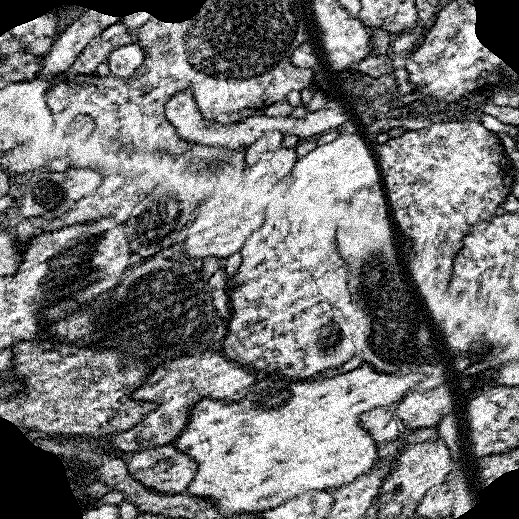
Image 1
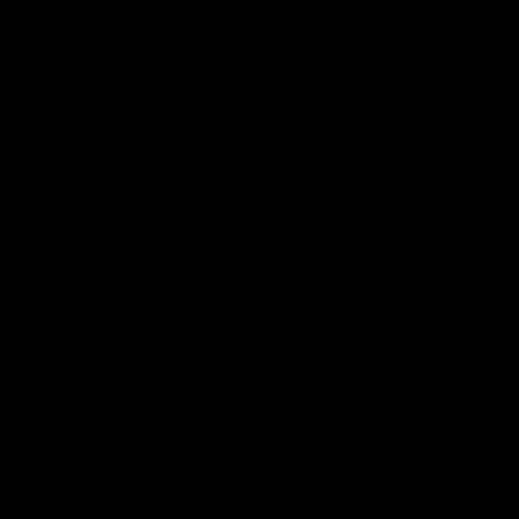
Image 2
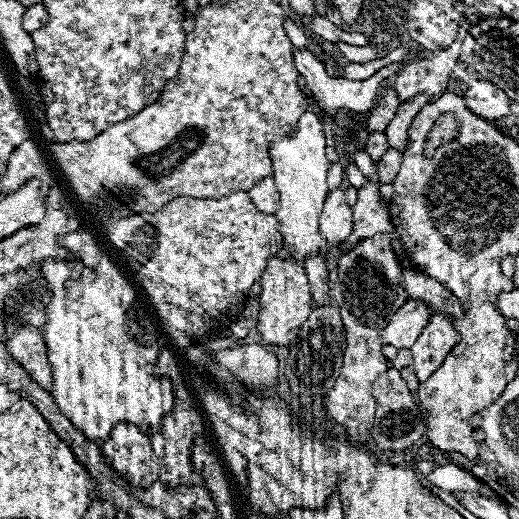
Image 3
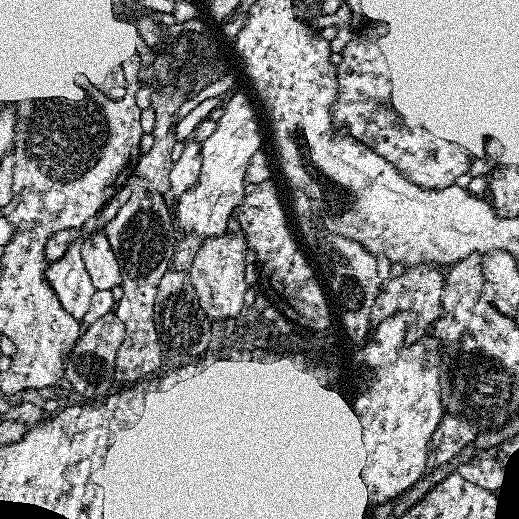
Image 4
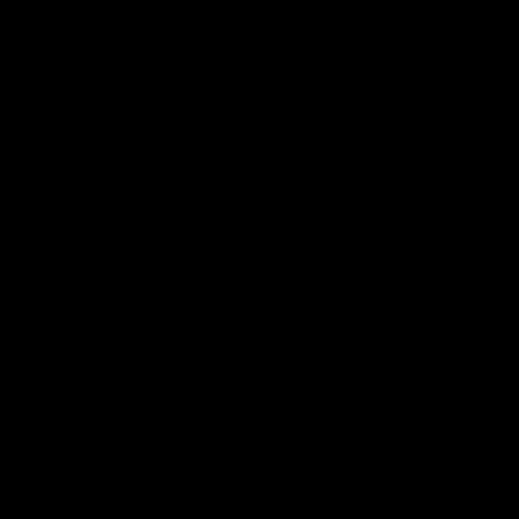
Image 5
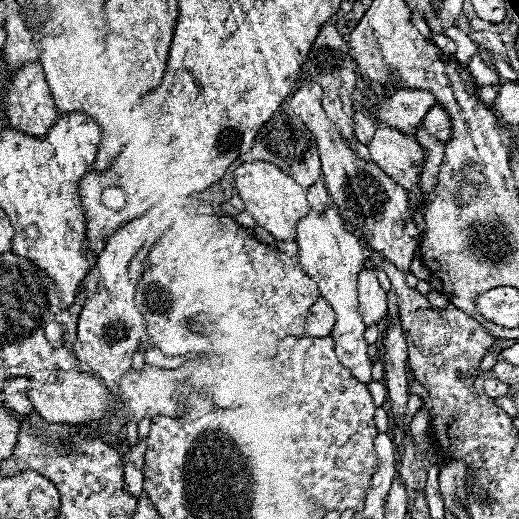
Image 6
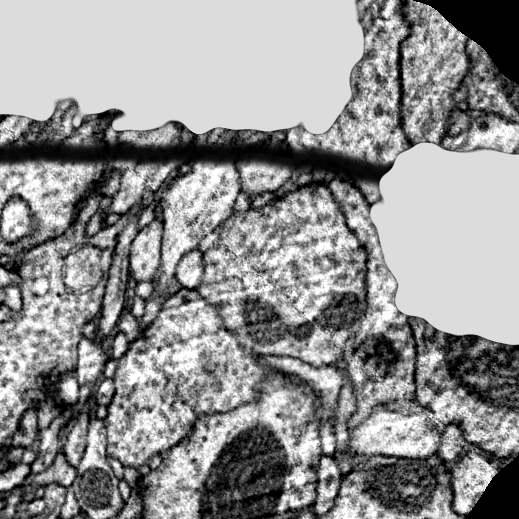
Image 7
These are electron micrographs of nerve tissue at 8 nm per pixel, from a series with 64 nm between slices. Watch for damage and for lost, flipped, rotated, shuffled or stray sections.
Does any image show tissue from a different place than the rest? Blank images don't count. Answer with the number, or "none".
none

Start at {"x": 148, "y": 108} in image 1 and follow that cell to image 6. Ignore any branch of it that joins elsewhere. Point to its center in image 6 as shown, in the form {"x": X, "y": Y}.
{"x": 488, "y": 241}

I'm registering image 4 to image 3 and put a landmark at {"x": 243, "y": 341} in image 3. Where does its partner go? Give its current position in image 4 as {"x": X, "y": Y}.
{"x": 256, "y": 314}

